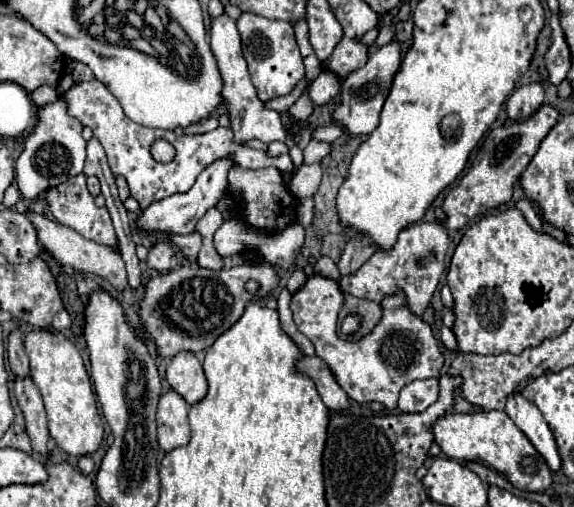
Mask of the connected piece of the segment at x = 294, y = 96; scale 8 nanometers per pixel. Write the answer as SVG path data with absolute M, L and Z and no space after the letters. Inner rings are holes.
M301 81L301 83L293 89L293 93L283 95L283 97L279 97L279 99L269 99L269 101L265 103L265 107L267 107L267 109L273 109L273 111L279 111L279 113L285 113L285 111L289 111L289 107L299 99L299 95L303 93L305 87L307 87L307 81Z

